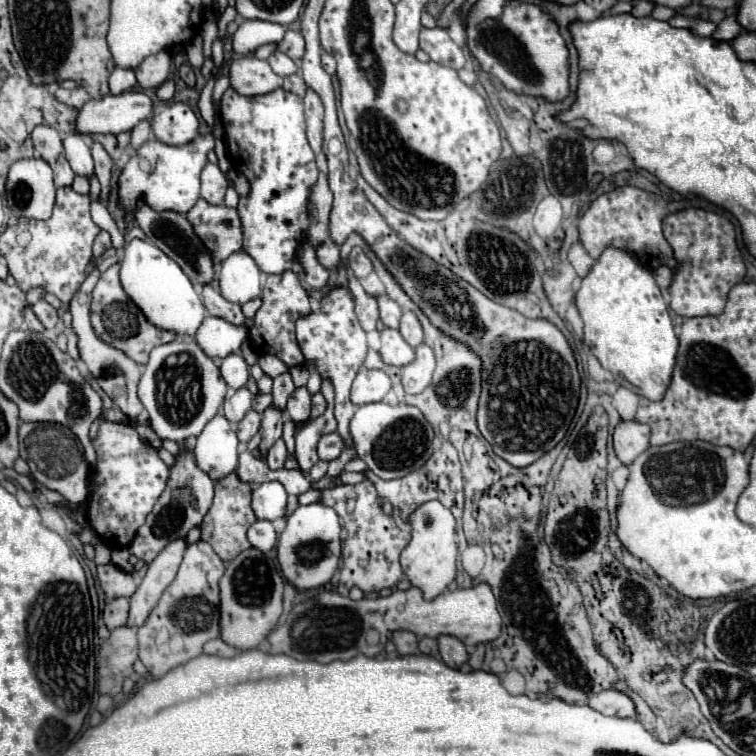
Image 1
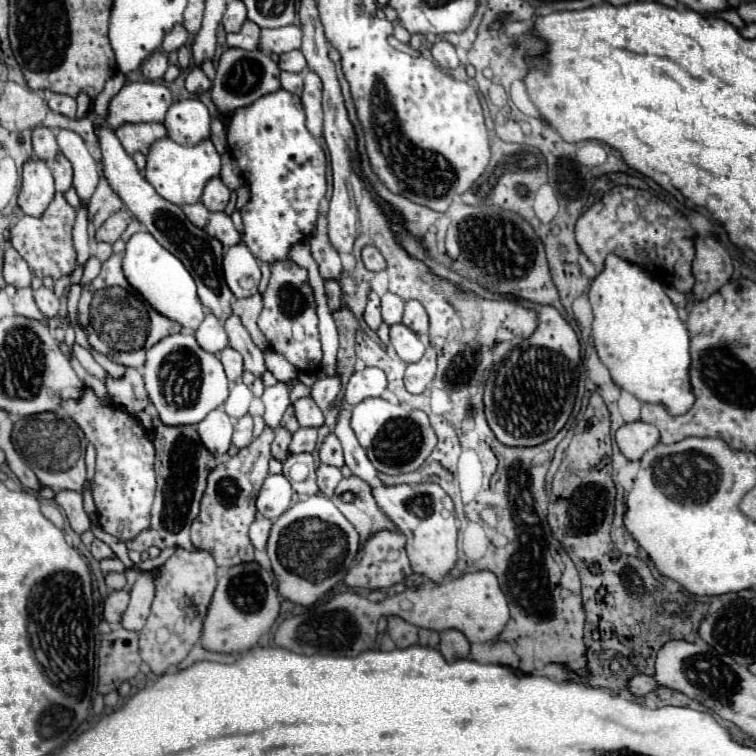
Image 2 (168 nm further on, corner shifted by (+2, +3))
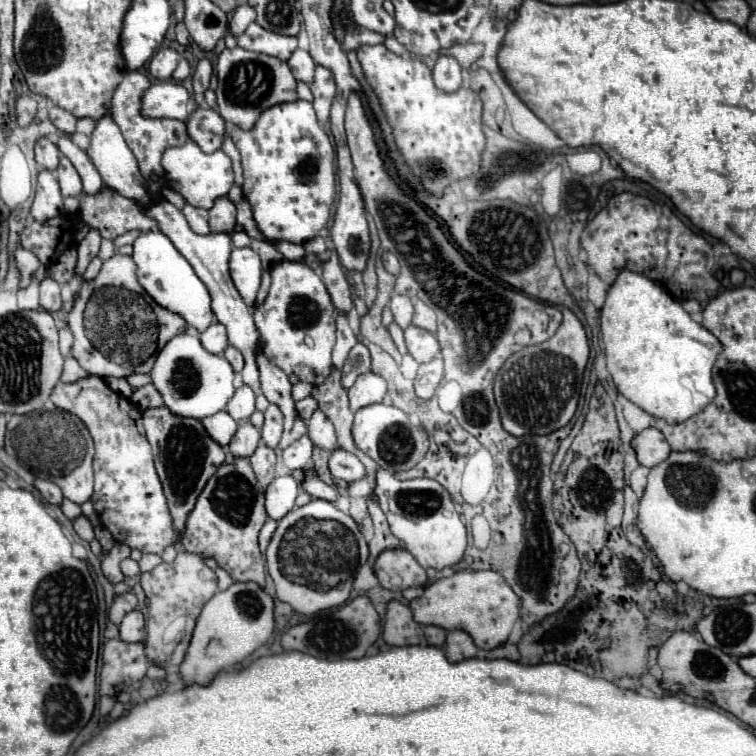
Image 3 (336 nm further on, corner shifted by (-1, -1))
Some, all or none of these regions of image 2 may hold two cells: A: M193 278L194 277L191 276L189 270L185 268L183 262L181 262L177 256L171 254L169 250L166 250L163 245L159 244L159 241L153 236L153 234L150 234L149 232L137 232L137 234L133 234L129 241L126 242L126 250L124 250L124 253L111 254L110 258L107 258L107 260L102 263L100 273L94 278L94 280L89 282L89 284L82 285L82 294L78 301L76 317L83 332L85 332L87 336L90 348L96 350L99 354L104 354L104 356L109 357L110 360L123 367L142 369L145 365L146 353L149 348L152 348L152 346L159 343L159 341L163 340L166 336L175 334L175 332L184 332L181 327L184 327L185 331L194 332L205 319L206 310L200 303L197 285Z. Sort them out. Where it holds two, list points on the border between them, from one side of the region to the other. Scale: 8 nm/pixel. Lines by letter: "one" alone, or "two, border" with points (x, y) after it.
A: two, border (123, 254), (121, 269), (128, 283), (158, 311), (181, 326)

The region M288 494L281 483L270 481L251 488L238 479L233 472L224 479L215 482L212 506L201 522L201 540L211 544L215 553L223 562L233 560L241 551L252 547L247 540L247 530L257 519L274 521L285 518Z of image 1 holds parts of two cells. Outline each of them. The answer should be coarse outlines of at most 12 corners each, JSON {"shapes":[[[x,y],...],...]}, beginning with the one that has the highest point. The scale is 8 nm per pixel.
{"shapes":[[[236,472],[215,482],[200,538],[225,563],[252,547],[252,488]],[[270,481],[252,488],[257,519],[285,518],[288,494]]]}

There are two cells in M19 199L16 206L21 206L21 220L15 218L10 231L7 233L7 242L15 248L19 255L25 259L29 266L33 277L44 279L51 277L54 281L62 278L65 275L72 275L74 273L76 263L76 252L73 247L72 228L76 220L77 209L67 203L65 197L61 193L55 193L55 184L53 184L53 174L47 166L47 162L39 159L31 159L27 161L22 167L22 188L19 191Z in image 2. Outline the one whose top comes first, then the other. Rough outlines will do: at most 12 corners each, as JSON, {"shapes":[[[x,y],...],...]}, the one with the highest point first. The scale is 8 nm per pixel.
{"shapes":[[[47,162],[22,167],[16,206],[30,217],[43,215],[56,196]],[[57,193],[15,218],[7,242],[34,278],[74,273],[77,209]]]}

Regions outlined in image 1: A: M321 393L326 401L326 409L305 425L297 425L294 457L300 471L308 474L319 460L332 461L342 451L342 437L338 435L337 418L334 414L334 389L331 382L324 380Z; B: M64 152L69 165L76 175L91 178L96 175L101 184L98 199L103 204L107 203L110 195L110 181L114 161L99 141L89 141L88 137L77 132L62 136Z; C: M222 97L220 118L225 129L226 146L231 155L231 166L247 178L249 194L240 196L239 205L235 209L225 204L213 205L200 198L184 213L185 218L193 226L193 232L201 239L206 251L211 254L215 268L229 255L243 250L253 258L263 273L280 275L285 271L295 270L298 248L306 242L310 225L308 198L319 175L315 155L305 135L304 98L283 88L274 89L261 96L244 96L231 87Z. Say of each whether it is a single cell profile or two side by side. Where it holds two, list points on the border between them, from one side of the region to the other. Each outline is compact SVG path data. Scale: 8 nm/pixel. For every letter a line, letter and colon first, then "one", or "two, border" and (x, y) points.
A: two, border (335, 432), (328, 432), (317, 441), (316, 451), (319, 459)
B: two, border (91, 141), (89, 150), (94, 173)
C: two, border (237, 208), (236, 211), (242, 226), (242, 249)

